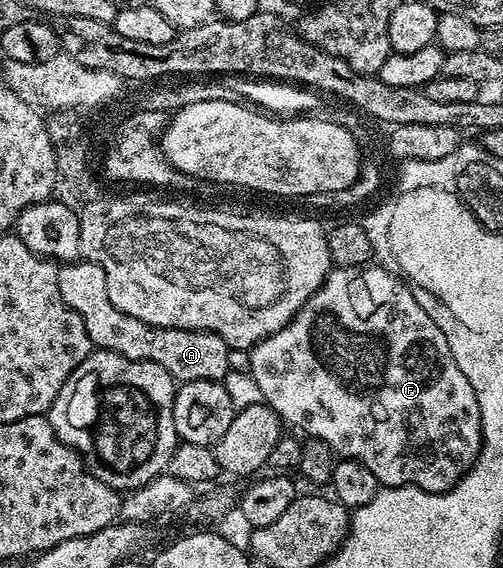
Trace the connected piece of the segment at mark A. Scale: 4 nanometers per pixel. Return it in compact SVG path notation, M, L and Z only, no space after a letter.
M79 259L63 264L58 270L58 282L60 283L60 299L64 299L64 303L68 303L68 307L72 307L72 311L76 311L76 315L80 315L80 319L84 319L84 327L90 336L91 346L126 357L130 361L151 361L156 363L160 367L164 367L164 371L168 371L168 375L178 383L188 381L223 382L226 374L230 372L228 355L231 348L224 339L220 339L220 335L209 333L207 329L156 327L136 319L124 311L120 311L120 307L116 307L112 303L112 299L108 299L104 267L100 267L96 262Z

